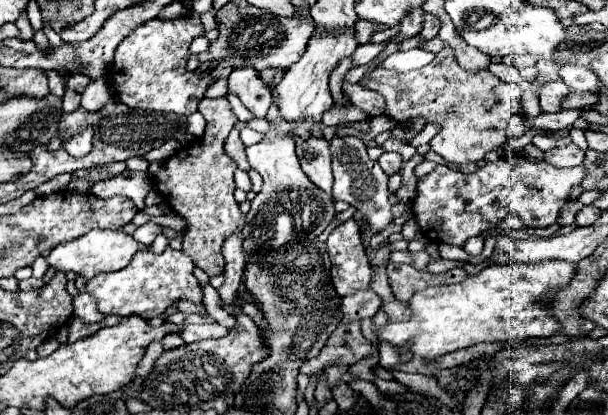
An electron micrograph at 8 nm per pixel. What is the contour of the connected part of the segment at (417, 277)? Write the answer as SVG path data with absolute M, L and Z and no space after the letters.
M387 264L387 276L389 286L393 290L393 296L399 298L399 302L407 302L415 290L423 290L427 286L443 286L443 284L457 284L467 278L465 268L453 268L443 274L431 274L425 270L417 270L411 264Z

